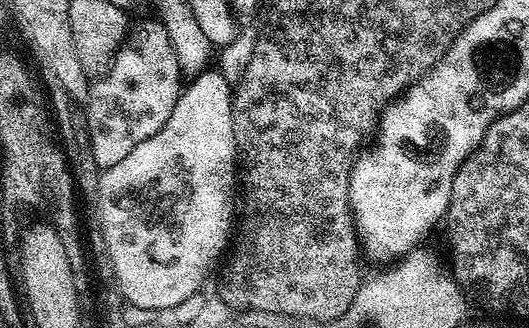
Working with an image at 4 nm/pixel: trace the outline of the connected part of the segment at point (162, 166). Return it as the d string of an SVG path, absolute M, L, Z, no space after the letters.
M207 71L199 74L197 77L193 78L183 88L182 92L178 95L178 102L176 107L172 107L172 115L168 115L168 123L164 123L164 127L160 131L156 131L156 135L152 135L148 139L144 139L144 143L140 143L133 149L133 151L127 155L125 159L120 159L120 163L116 163L116 167L108 167L107 169L101 170L100 176L96 181L96 189L100 194L102 194L102 214L104 214L104 236L110 240L110 252L112 254L112 260L118 264L118 273L124 279L124 287L126 288L126 293L132 294L132 299L130 303L135 304L136 307L140 308L164 308L164 307L174 307L176 304L183 303L184 300L188 299L193 293L201 290L206 281L206 276L210 273L210 268L214 264L221 262L223 260L224 254L227 252L228 246L232 241L232 221L230 225L230 208L234 205L234 197L236 201L236 158L238 155L238 148L234 142L234 128L232 127L232 111L234 110L232 104L232 85L231 82L224 79L224 75L220 71Z

